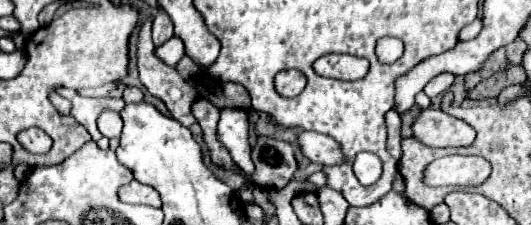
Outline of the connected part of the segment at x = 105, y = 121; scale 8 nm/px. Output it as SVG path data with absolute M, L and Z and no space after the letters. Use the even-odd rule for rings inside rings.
M106 110L97 119L97 126L101 134L108 139L119 138L123 121L118 113Z

